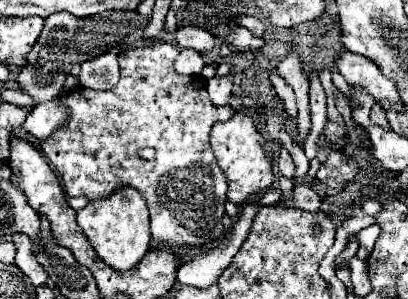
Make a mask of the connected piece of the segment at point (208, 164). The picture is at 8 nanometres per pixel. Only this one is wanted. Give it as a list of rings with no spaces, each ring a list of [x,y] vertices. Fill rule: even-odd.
[[[153,43],[153,45],[145,45],[145,47],[137,47],[137,49],[129,49],[129,51],[123,51],[119,55],[119,67],[121,67],[121,79],[119,83],[109,89],[109,91],[93,91],[93,89],[85,89],[85,87],[79,87],[75,89],[71,95],[67,95],[65,103],[69,107],[69,113],[71,113],[71,119],[69,119],[69,125],[55,131],[51,137],[47,137],[43,143],[41,143],[41,151],[43,155],[47,155],[47,163],[51,167],[55,167],[57,175],[59,175],[59,181],[63,183],[63,189],[69,197],[87,197],[87,199],[101,199],[101,197],[107,197],[111,193],[115,193],[117,189],[121,187],[133,187],[137,189],[143,199],[147,201],[147,207],[149,207],[149,215],[151,215],[151,235],[157,243],[167,243],[167,245],[177,245],[177,247],[203,247],[205,243],[211,243],[211,241],[219,241],[225,233],[223,229],[223,223],[221,223],[221,217],[225,215],[225,203],[227,203],[227,179],[225,179],[225,173],[221,171],[221,167],[217,165],[215,161],[215,155],[209,147],[209,133],[211,133],[211,127],[213,123],[217,121],[227,121],[229,115],[233,115],[233,109],[231,107],[215,107],[211,101],[209,101],[209,95],[205,91],[205,83],[207,79],[203,77],[183,77],[179,73],[175,73],[173,69],[173,61],[177,57],[179,49],[171,43]],[[143,147],[153,147],[157,151],[155,159],[153,161],[145,161],[137,155],[139,149]]]

